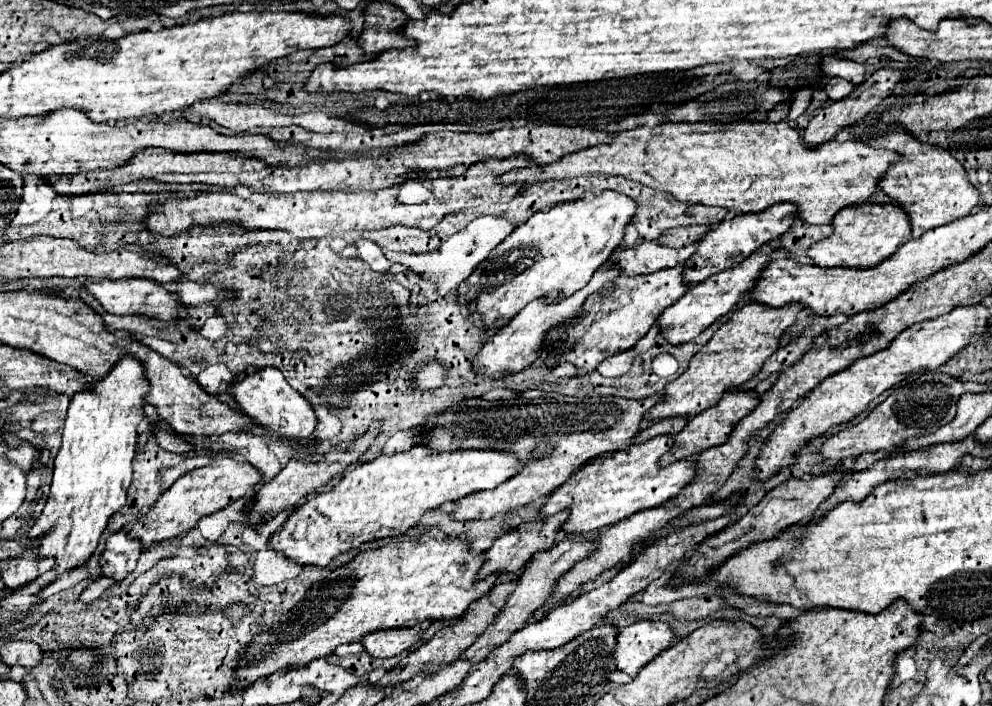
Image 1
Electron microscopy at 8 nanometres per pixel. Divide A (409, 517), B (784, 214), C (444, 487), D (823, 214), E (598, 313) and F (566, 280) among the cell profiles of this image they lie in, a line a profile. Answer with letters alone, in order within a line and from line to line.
A C
B
D
E
F

